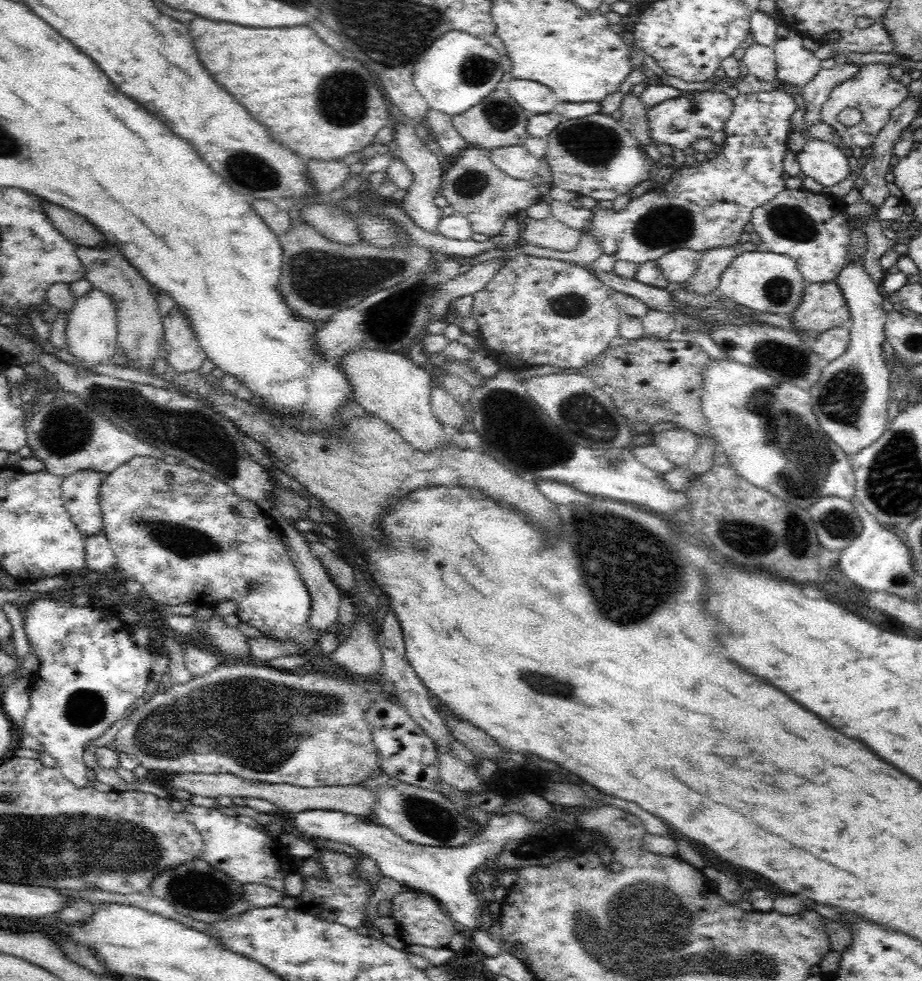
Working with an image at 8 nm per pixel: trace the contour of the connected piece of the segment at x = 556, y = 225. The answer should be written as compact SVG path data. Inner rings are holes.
M554 215L541 220L526 219L526 228L521 232L528 244L541 248L571 252L580 242L582 231L560 222Z

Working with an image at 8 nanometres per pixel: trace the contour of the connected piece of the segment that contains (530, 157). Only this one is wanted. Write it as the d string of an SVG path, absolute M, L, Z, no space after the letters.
M520 145L491 149L490 158L502 172L520 180L530 180L540 170L539 158Z

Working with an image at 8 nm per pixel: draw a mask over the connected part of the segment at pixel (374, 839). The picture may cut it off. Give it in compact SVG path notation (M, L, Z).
M553 805L552 807L554 807L552 816L548 816L540 822L532 822L518 812L489 813L488 825L468 844L455 847L426 846L408 842L385 826L335 810L303 810L294 813L291 823L304 840L317 844L321 840L349 844L359 852L364 852L376 860L377 866L386 877L401 882L406 887L423 890L434 896L447 907L459 928L473 930L472 940L480 948L481 954L491 958L502 952L510 951L513 954L513 950L508 946L501 947L498 940L491 938L490 930L484 931L478 928L482 916L482 899L477 892L473 875L478 869L482 869L488 860L494 860L498 854L505 852L508 842L524 838L532 831L541 830L542 827L548 826L558 819L573 818L570 812L567 812L566 806Z

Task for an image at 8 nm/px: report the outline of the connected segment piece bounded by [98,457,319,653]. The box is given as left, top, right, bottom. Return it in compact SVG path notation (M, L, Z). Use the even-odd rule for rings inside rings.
M135 457L132 461L126 462L123 466L113 470L109 476L103 480L101 492L98 494L98 503L100 503L103 517L103 530L106 537L110 541L111 549L115 552L117 565L122 568L124 576L128 580L140 582L144 586L144 592L156 600L166 605L175 604L196 604L196 606L217 606L219 602L224 600L232 600L236 602L235 615L242 621L250 623L254 628L260 630L264 636L271 636L276 640L289 640L302 648L306 648L308 652L317 650L317 630L310 627L308 618L310 618L310 606L312 606L312 597L308 593L300 571L294 565L294 561L286 551L286 545L282 541L282 530L284 529L273 519L273 513L264 511L259 504L251 500L242 498L234 493L232 487L228 484L212 477L212 474L204 472L204 470L196 470L184 467L178 464L166 464L162 459L151 457ZM250 582L256 582L257 588L251 588Z

